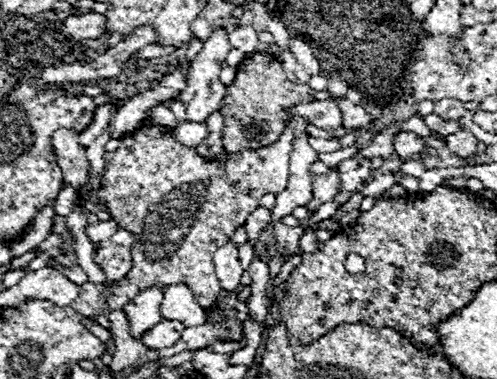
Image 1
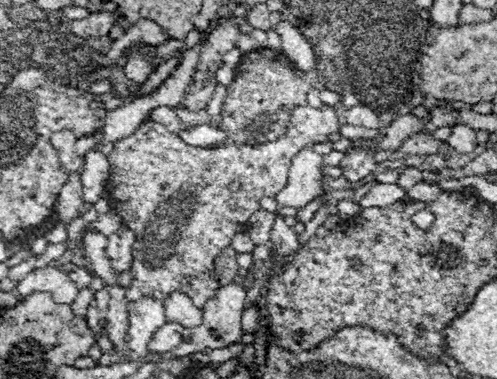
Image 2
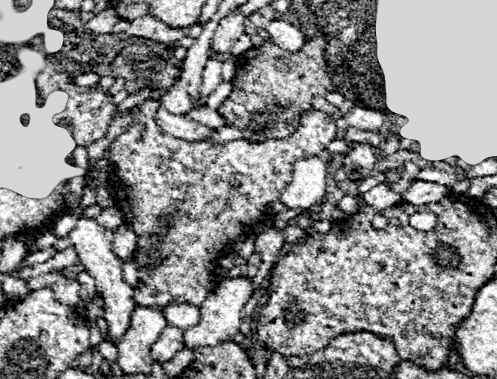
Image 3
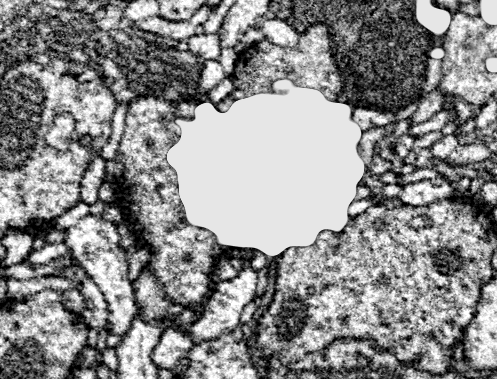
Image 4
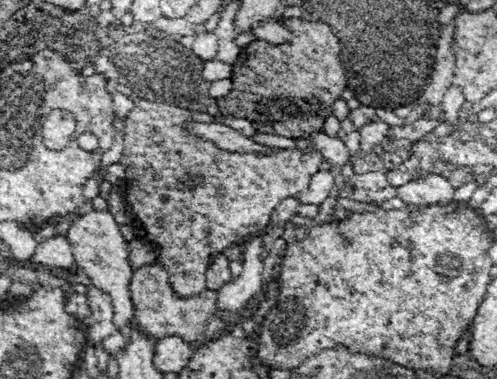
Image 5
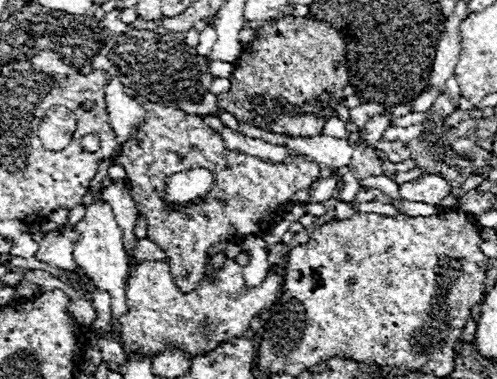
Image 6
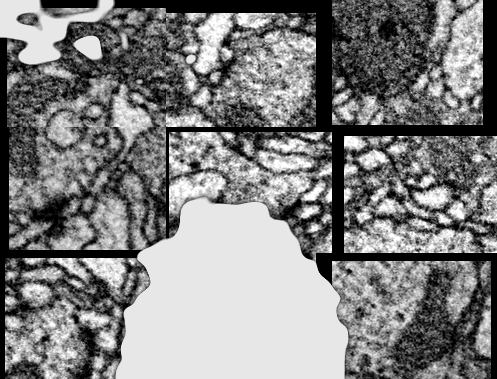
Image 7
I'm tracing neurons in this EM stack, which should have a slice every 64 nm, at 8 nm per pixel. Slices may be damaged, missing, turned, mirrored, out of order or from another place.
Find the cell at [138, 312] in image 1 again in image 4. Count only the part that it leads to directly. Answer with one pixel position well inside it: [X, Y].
[135, 369]

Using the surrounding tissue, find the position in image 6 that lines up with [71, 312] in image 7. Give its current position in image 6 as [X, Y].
[66, 307]

